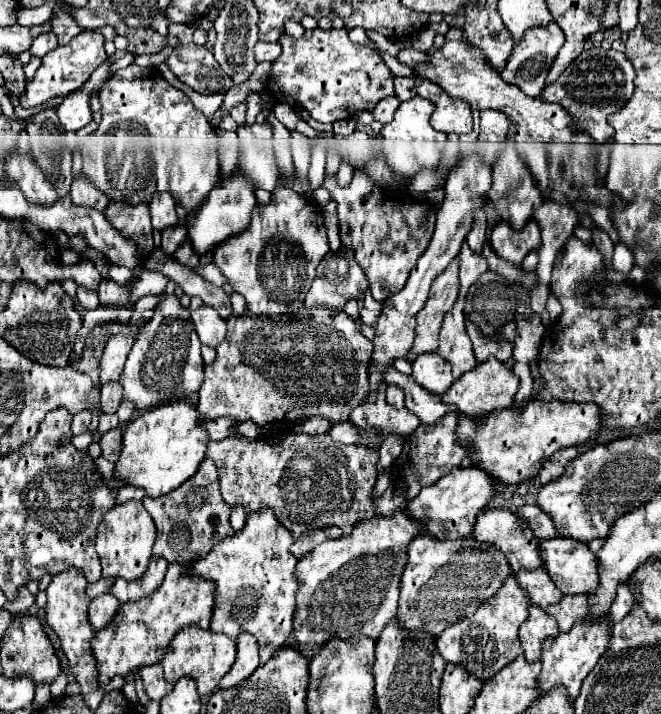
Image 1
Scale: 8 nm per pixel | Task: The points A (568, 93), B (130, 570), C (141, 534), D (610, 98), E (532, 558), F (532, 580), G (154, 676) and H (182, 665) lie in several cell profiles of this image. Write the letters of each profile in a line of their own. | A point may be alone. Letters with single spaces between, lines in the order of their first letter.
A D
B C
E
F
G
H

